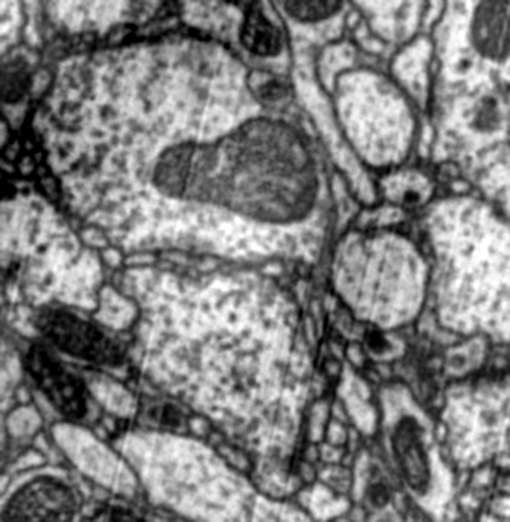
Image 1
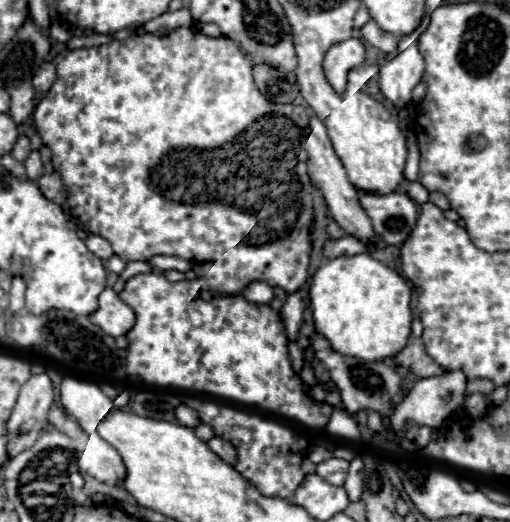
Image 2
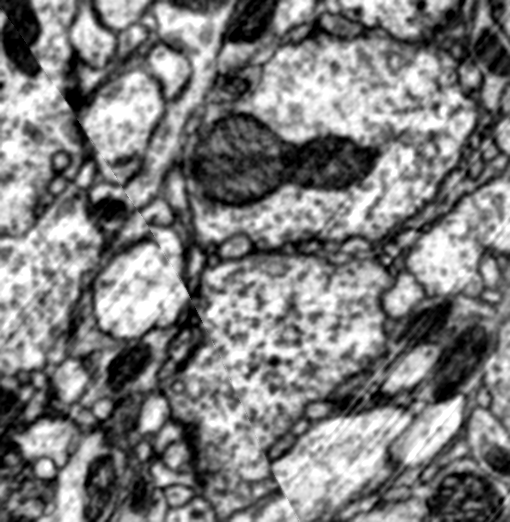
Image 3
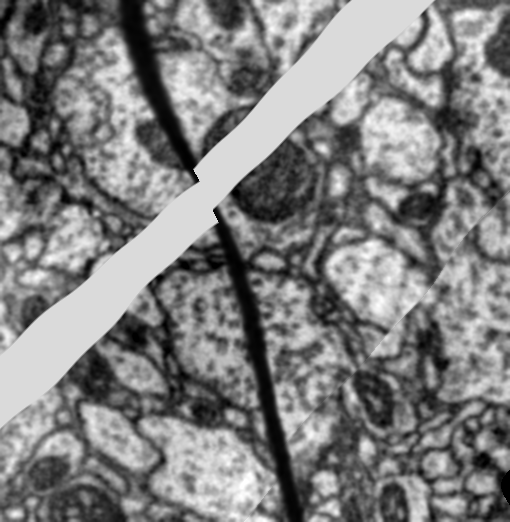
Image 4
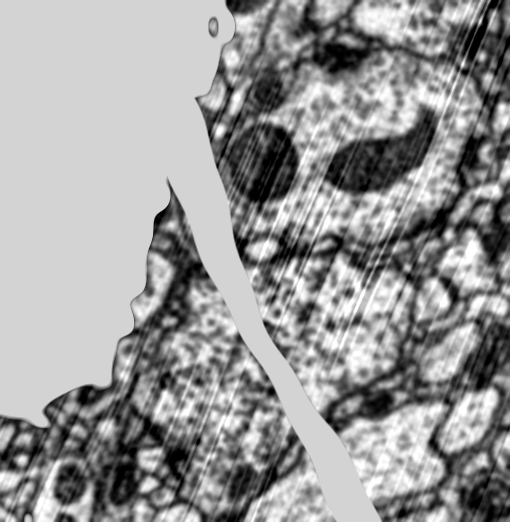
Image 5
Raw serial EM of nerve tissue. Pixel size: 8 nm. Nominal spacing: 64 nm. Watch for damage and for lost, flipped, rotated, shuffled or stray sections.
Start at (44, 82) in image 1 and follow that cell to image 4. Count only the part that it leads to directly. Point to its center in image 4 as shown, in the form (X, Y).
(56, 55)

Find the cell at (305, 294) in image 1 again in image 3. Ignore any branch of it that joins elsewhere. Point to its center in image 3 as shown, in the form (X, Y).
(197, 261)

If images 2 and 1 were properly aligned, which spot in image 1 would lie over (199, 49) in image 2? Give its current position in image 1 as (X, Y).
(191, 57)

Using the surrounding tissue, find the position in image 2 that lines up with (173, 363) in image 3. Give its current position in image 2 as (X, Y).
(327, 388)

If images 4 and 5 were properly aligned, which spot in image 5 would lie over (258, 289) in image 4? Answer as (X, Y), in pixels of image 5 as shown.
(265, 280)

